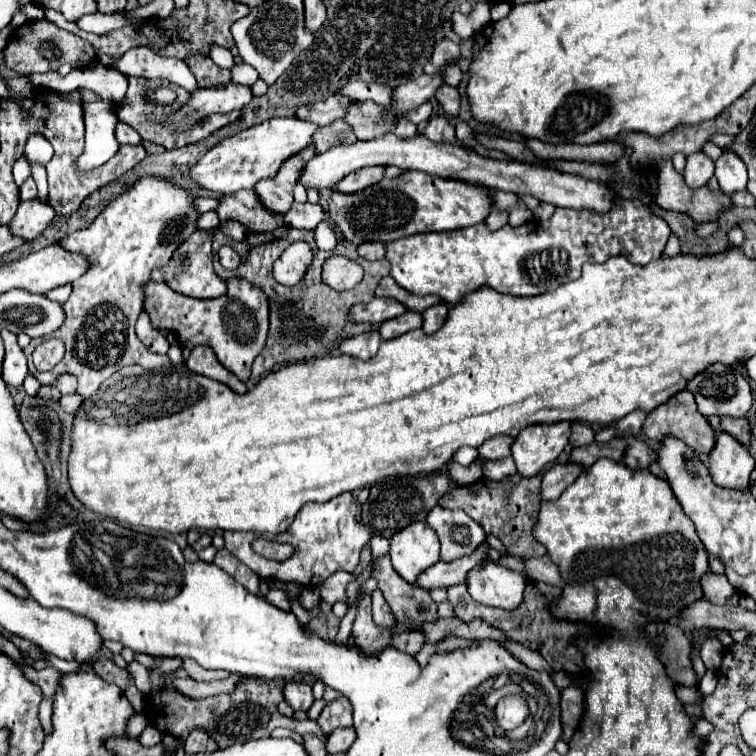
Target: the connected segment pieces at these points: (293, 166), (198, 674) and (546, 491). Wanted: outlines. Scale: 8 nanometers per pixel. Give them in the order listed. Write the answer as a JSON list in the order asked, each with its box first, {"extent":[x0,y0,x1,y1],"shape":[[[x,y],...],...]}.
[{"extent":[256,144,316,214],"shape":[[[314,144],[310,148],[300,150],[296,156],[286,160],[280,166],[280,172],[272,178],[264,178],[256,184],[256,196],[262,202],[262,206],[274,214],[286,214],[294,202],[292,190],[296,186],[296,176],[300,176],[300,168],[304,168],[302,162],[308,162],[316,154]]]},{"extent":[184,660,230,682],"shape":[[[184,660],[184,668],[188,670],[188,674],[198,680],[198,682],[210,682],[210,680],[224,680],[230,674],[228,672],[220,672],[220,670],[204,670],[200,668],[200,664],[192,662],[192,660]]]},{"extent":[540,464,582,502],"shape":[[[562,464],[562,466],[552,466],[548,472],[542,476],[540,484],[540,502],[552,502],[556,500],[582,472],[582,466],[576,464]]]}]

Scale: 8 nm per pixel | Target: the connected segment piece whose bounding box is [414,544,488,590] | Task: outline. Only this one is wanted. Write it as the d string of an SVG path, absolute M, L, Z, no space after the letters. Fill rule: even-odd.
M482 544L482 548L476 550L476 554L466 556L464 560L452 562L452 568L446 568L446 564L440 560L438 564L434 564L420 574L414 585L426 590L432 590L465 583L468 570L472 570L486 556L486 550L488 550L488 544Z

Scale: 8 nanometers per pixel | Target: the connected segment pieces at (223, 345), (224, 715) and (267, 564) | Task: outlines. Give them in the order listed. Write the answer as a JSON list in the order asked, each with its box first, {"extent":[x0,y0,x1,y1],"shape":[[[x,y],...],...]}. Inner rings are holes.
[{"extent":[144,278,268,382],"shape":[[[242,278],[228,280],[228,294],[214,300],[196,300],[180,296],[178,292],[172,292],[164,282],[148,280],[148,284],[144,284],[144,312],[148,312],[154,328],[176,334],[180,346],[188,350],[200,344],[210,346],[220,364],[244,382],[250,378],[250,366],[266,342],[268,296]],[[164,306],[168,310],[168,316],[154,316],[156,312],[164,310]]]},{"extent":[146,672,294,748],"shape":[[[150,672],[150,698],[146,696],[146,714],[150,710],[150,722],[160,730],[168,732],[180,740],[186,740],[192,728],[202,728],[210,738],[216,740],[218,748],[228,748],[236,742],[248,742],[258,738],[268,738],[270,732],[278,726],[294,728],[292,718],[286,718],[278,712],[278,704],[284,700],[282,688],[284,680],[248,680],[240,684],[232,694],[220,694],[206,700],[194,700],[180,694],[160,672]]]},{"extent":[224,492,370,588],"shape":[[[344,492],[324,504],[306,504],[290,524],[290,528],[276,536],[280,542],[288,542],[296,546],[296,552],[292,558],[284,562],[274,562],[274,560],[264,560],[262,556],[254,554],[252,550],[252,540],[256,536],[248,532],[224,532],[226,548],[240,558],[248,568],[252,568],[260,578],[264,580],[282,580],[282,582],[300,582],[302,586],[314,588],[322,584],[328,576],[332,576],[338,570],[344,572],[354,572],[354,568],[360,562],[360,552],[362,548],[370,542],[370,532],[360,524],[358,520],[358,504],[352,494]]]}]

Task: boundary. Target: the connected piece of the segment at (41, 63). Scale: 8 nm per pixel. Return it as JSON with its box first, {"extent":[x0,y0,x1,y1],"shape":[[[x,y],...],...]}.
{"extent":[4,20,96,74],"shape":[[[50,20],[26,22],[24,26],[16,28],[8,40],[6,50],[4,50],[4,64],[20,74],[58,70],[62,64],[70,64],[72,68],[80,68],[80,66],[88,66],[92,62],[96,62],[94,48],[86,40],[82,40],[80,36],[58,28]]]}

